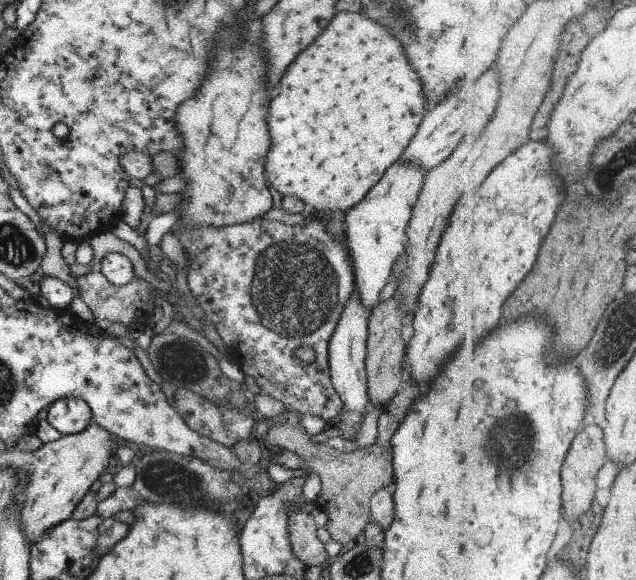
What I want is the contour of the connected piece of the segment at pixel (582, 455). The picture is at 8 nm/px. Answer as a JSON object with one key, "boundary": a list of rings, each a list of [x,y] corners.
{"boundary":[[[595,424],[585,425],[578,432],[578,436],[572,440],[568,456],[566,456],[566,460],[562,464],[562,470],[560,470],[560,478],[562,478],[562,511],[566,516],[566,520],[571,522],[581,520],[581,518],[584,518],[584,514],[592,508],[594,496],[596,496],[594,492],[598,488],[598,474],[608,460],[605,429],[599,428]]]}

